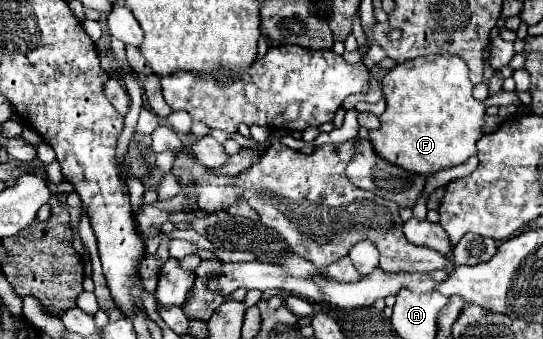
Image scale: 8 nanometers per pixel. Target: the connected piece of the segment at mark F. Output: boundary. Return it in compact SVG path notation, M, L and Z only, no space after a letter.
M433 55L433 57L415 57L413 61L405 61L387 71L381 79L383 95L387 101L385 113L379 117L381 127L369 131L369 141L373 151L409 173L417 175L433 175L441 169L455 167L465 163L471 155L477 153L477 139L481 137L481 123L485 117L485 105L473 99L473 83L467 77L467 65L461 57L449 55Z

